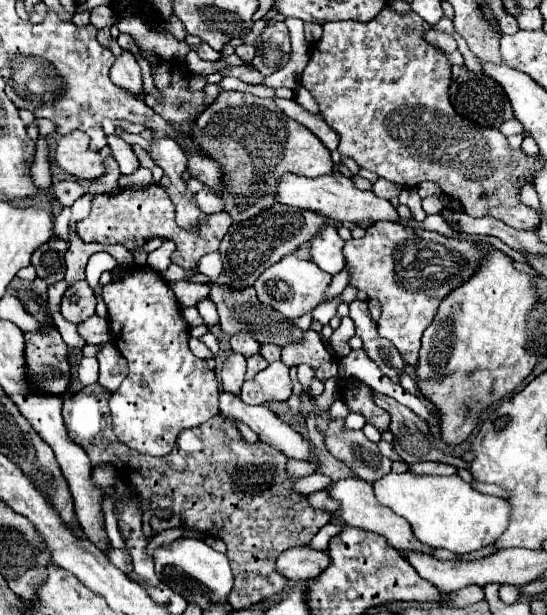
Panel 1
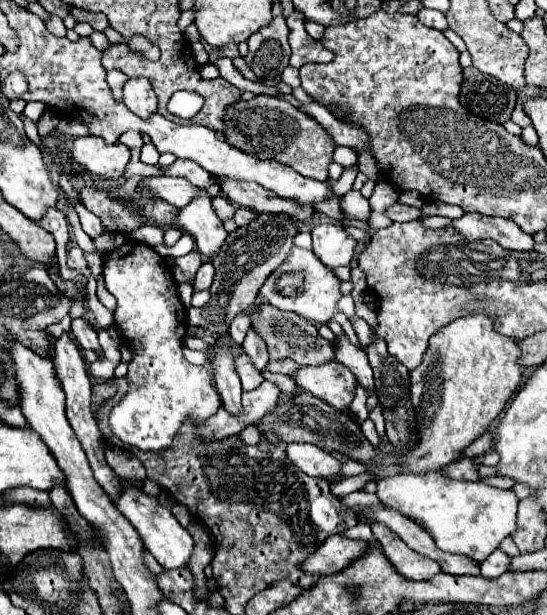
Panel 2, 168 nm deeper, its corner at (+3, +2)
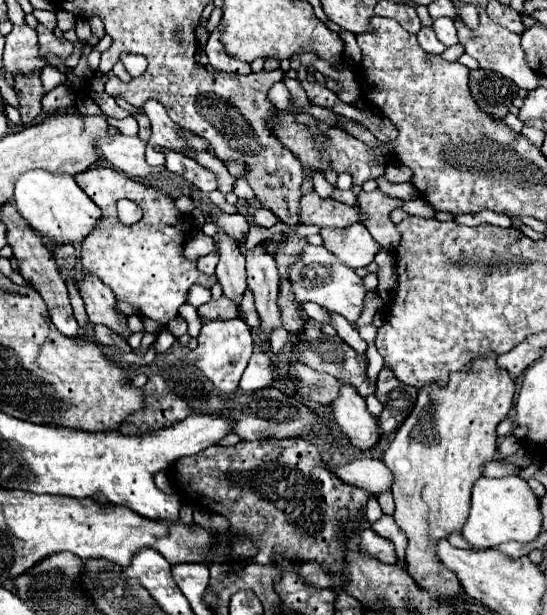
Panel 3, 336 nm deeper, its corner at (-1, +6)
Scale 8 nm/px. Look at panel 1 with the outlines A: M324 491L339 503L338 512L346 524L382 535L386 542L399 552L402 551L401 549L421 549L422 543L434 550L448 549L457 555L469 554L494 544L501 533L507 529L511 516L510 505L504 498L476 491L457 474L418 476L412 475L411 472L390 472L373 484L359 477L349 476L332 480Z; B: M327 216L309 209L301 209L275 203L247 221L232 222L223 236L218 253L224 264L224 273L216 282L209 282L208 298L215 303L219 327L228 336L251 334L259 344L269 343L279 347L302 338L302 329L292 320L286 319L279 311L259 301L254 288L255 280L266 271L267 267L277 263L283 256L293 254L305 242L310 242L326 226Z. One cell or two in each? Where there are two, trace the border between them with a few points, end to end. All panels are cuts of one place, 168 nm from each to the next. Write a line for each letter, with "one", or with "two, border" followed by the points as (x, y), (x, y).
A: two, border (372, 484), (374, 498), (402, 516), (410, 526), (412, 534), (421, 542)
B: two, border (216, 282), (233, 289), (253, 286)

